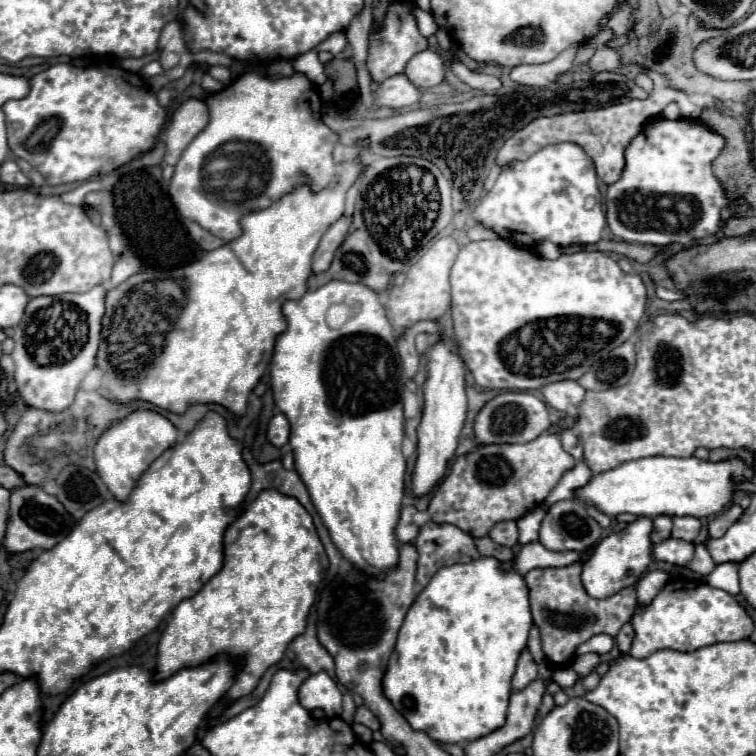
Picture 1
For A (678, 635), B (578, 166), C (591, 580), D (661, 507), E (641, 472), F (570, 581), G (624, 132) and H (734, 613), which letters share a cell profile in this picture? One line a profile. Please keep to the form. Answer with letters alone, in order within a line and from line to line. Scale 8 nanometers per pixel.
A H
B
C
D E
F
G

